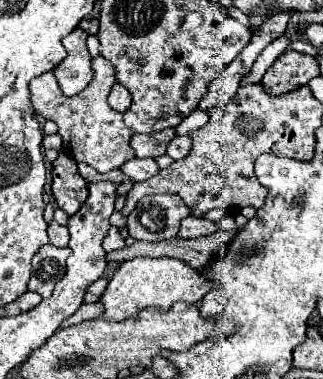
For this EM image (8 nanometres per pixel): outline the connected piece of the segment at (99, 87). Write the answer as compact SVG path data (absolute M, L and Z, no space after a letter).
M102 56L92 60L94 78L90 84L76 96L64 96L56 84L52 72L44 72L30 82L30 102L34 112L46 120L54 120L58 124L58 134L64 142L64 152L72 156L76 162L84 162L98 172L110 172L120 168L126 160L134 158L134 150L128 146L132 130L124 126L122 114L112 110L106 102L110 88L114 86L114 68Z

